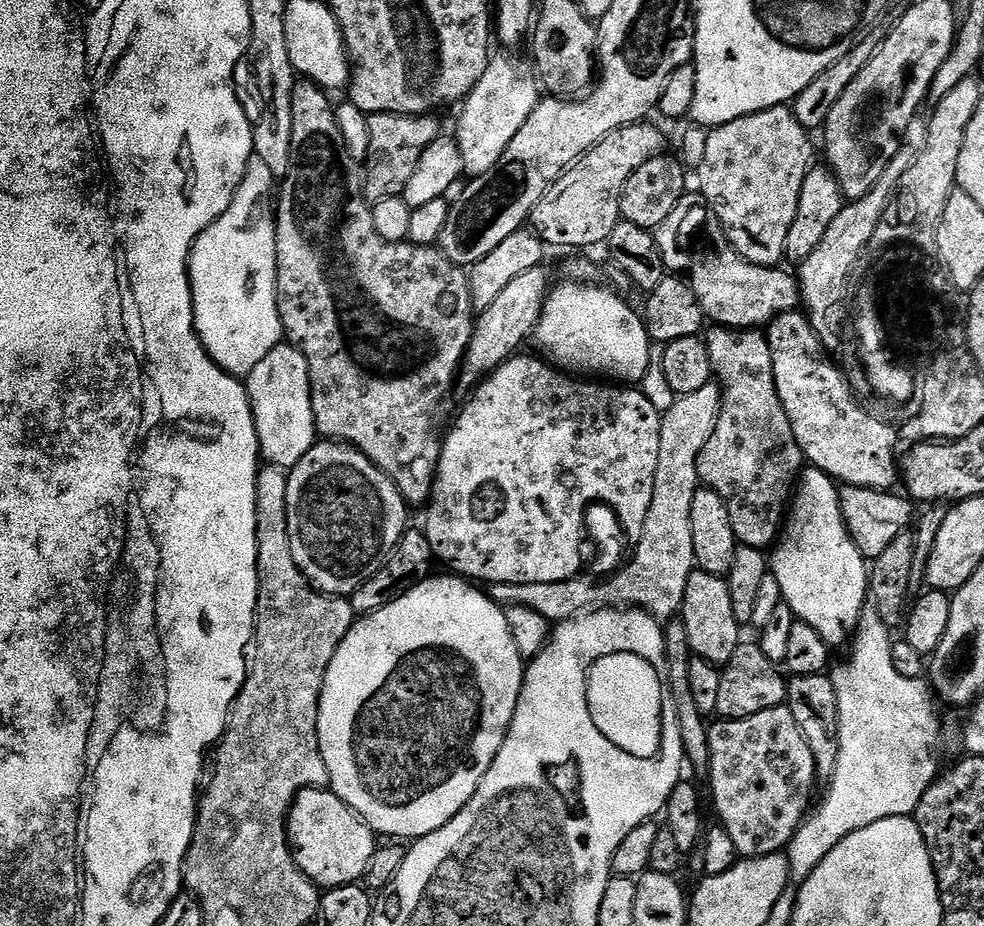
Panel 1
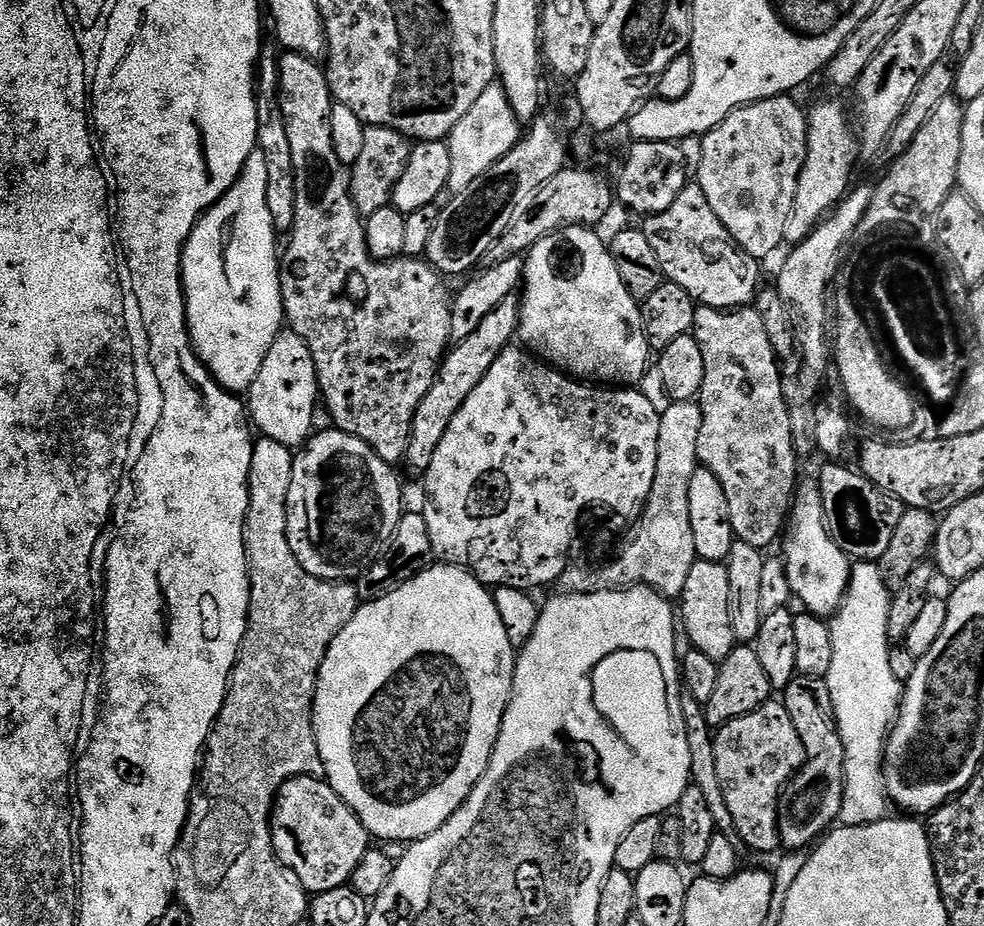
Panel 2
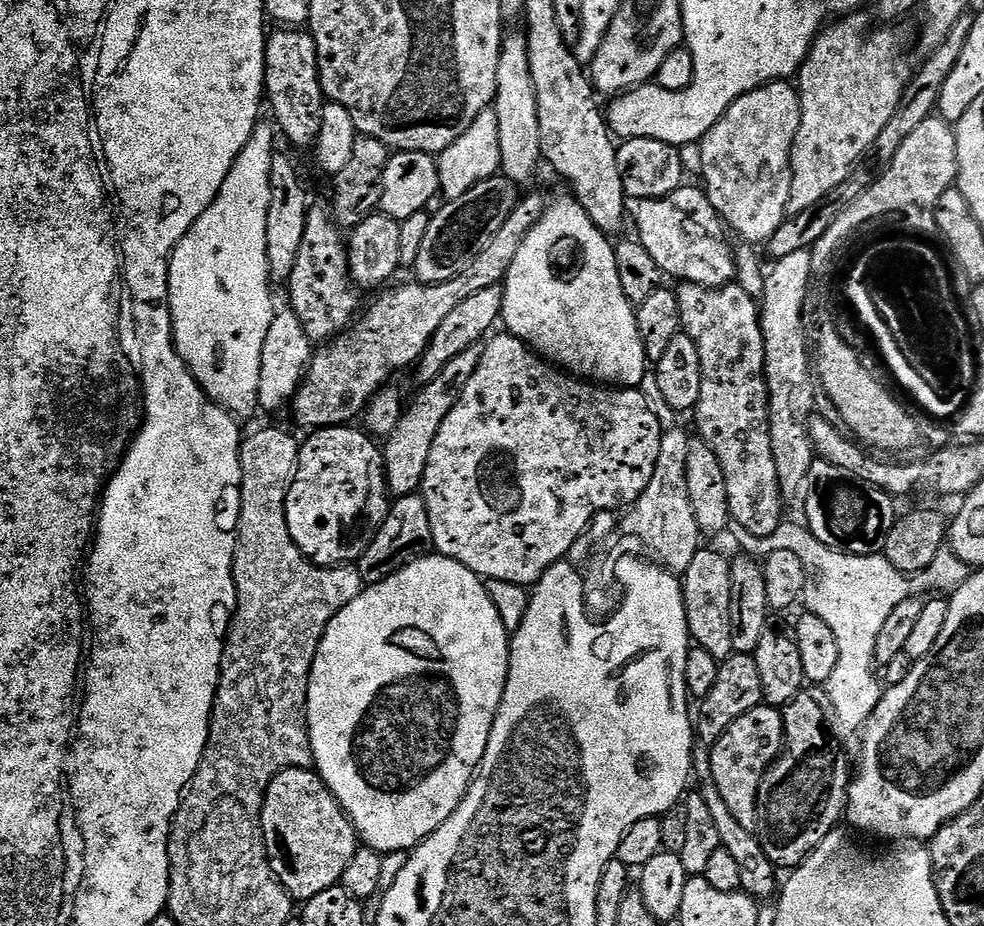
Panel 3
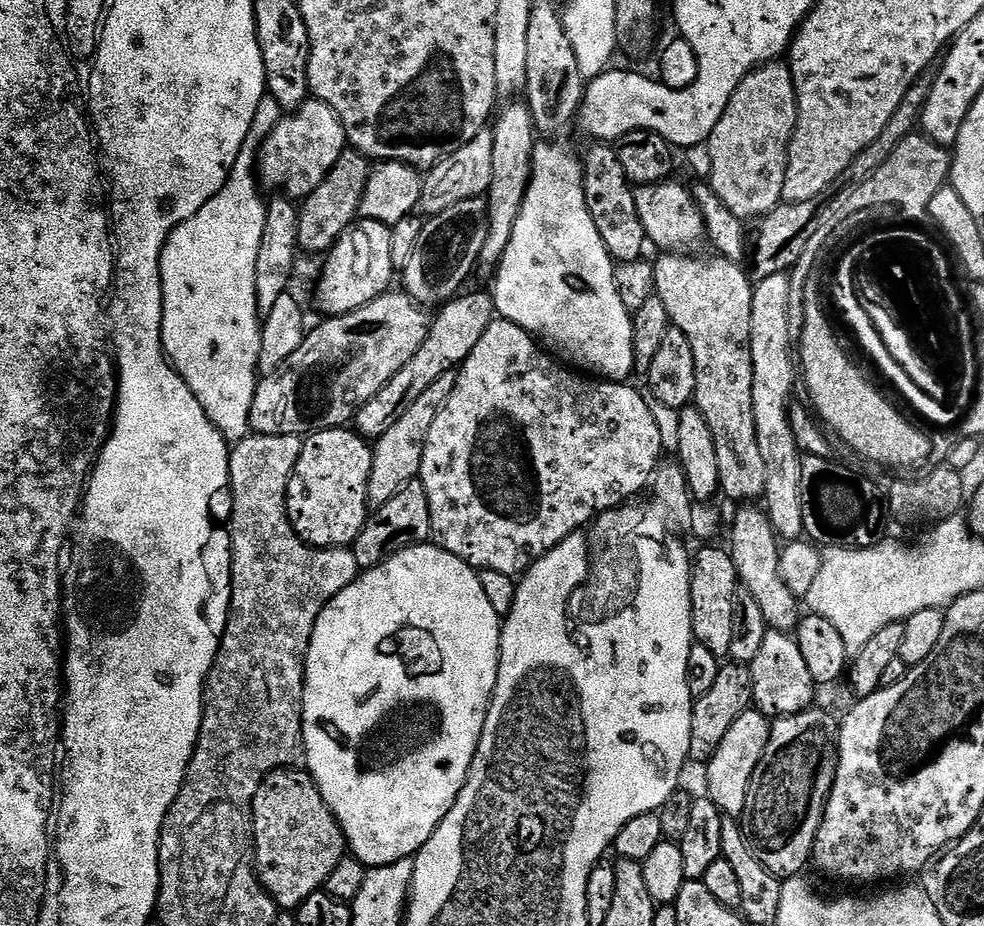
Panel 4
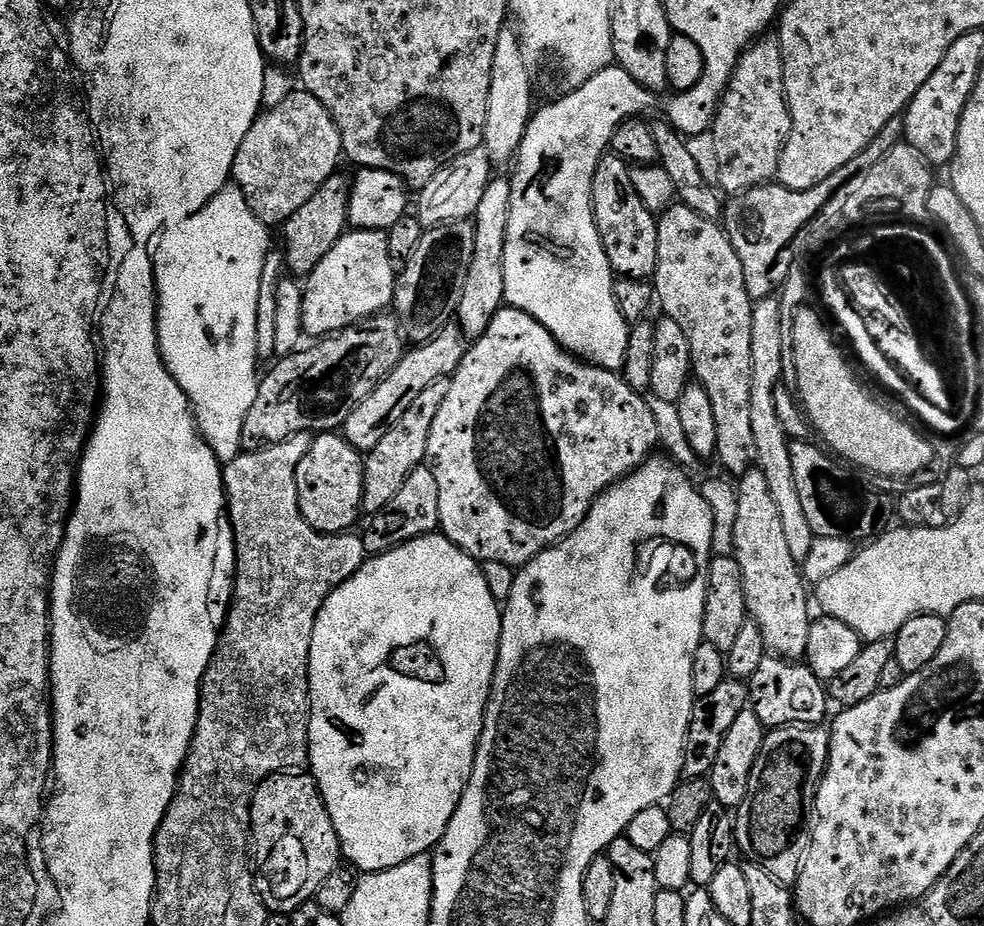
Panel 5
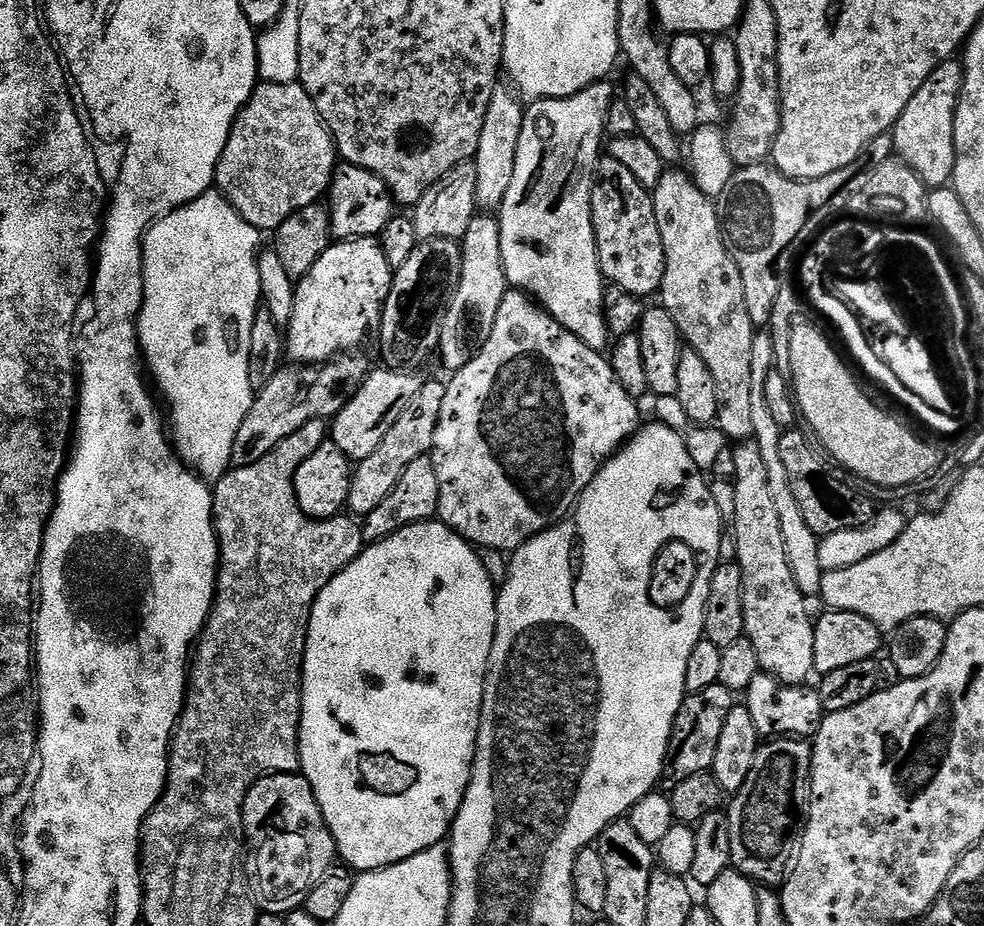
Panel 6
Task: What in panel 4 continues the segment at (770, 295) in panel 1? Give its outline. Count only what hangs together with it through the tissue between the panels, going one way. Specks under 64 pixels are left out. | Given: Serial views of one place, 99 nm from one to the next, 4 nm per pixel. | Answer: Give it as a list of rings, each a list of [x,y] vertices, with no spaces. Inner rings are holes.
[[[669,178],[667,180],[663,180],[662,182],[658,182],[657,184],[635,185],[634,206],[638,206],[638,218],[642,218],[642,226],[644,227],[644,235],[649,245],[657,244],[658,247],[664,248],[660,250],[663,250],[665,253],[668,253],[668,254],[696,254],[701,251],[699,249],[700,247],[702,246],[705,247],[706,237],[704,235],[704,223],[702,222],[702,210],[698,210],[698,202],[694,202],[694,198],[692,197],[692,189],[691,187],[689,187],[687,183],[685,185],[679,184],[679,182],[676,181],[676,178]]]

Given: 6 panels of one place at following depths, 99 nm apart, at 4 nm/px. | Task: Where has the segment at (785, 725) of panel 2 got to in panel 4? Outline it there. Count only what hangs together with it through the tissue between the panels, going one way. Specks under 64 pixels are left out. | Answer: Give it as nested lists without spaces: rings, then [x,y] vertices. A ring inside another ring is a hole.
[[[755,710],[738,714],[734,726],[726,738],[718,745],[718,750],[710,757],[706,765],[704,780],[708,783],[707,799],[718,806],[718,810],[726,818],[743,817],[746,810],[746,794],[750,794],[750,782],[754,778],[754,770],[758,770],[758,762],[762,762],[762,754],[766,754],[766,742],[770,742],[773,721]]]

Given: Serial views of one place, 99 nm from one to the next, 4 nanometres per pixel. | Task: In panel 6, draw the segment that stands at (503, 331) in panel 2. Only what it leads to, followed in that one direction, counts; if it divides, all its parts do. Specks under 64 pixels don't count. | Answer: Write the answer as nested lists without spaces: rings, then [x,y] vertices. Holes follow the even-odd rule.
[[[425,379],[422,390],[414,394],[413,400],[402,410],[402,415],[394,421],[394,427],[382,438],[382,443],[366,458],[362,458],[353,467],[350,494],[346,505],[353,517],[363,518],[382,506],[382,502],[390,495],[390,490],[398,486],[398,478],[406,471],[406,466],[418,458],[429,455],[434,446],[434,430],[438,430],[438,418],[442,418],[442,401],[446,399],[447,383],[442,379]]]

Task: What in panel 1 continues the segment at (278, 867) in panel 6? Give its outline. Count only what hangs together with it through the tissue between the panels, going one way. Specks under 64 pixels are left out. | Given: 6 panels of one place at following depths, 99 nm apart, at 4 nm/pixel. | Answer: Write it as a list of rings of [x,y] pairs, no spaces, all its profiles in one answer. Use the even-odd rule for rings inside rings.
[[[307,788],[296,795],[288,812],[287,830],[296,864],[324,890],[363,881],[378,847],[372,827],[328,788]]]

